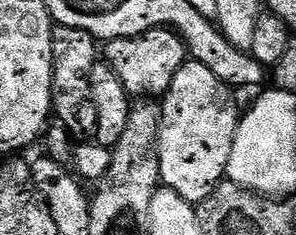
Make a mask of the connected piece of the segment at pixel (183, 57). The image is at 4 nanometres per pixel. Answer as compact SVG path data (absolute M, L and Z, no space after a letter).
M169 28L149 30L135 38L107 41L104 58L120 76L120 84L124 84L126 91L131 96L141 96L146 100L165 95L166 89L172 84L172 76L176 76L176 72L180 72L180 68L188 61L186 45L183 44L181 36Z

